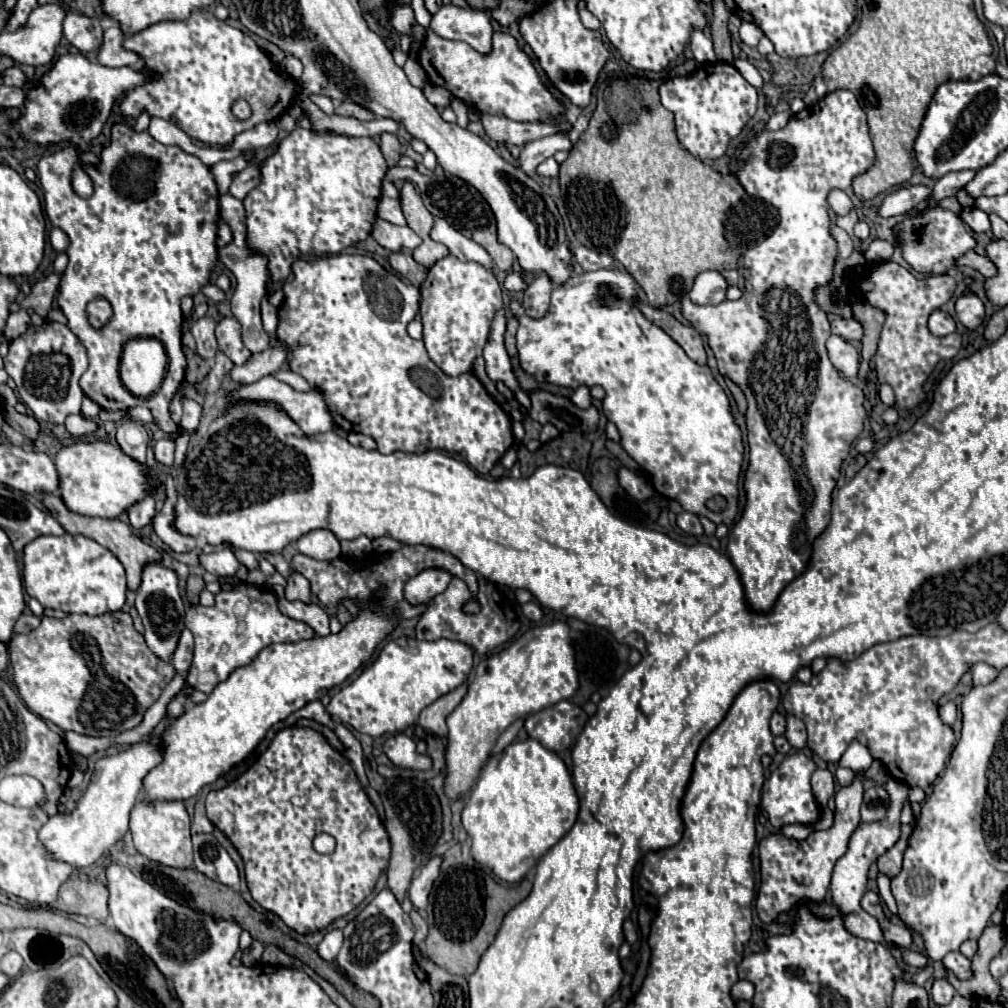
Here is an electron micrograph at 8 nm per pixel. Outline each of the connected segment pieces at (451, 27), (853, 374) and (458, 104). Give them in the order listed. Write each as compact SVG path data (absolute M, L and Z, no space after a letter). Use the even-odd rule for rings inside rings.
M445 4L433 14L431 28L443 38L467 42L477 52L491 50L493 26L487 10Z
M829 336L829 340L826 341L826 348L833 366L845 378L857 378L859 354L851 344L841 340L841 336Z
M457 98L452 99L450 106L456 114L456 118L457 118L456 123L459 124L461 128L465 128L465 126L469 124L469 120L468 120L468 112L470 109L469 106L467 106L467 104L461 102L461 100Z

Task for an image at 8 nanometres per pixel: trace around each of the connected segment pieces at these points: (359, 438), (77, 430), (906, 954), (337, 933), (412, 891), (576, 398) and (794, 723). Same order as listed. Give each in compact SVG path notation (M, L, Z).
M351 432L351 434L349 434L349 442L351 442L353 446L361 446L361 448L365 448L365 450L375 450L375 448L377 448L377 444L375 444L373 438L363 436L363 434L357 434L357 432Z
M71 414L67 416L67 422L65 422L65 428L67 432L71 432L73 436L83 436L83 434L89 434L95 430L95 424L83 416L77 416L77 414Z
M899 947L899 949L906 965L923 969L923 965L927 964L927 957L922 952L912 951L907 947Z
M331 930L323 942L317 946L317 952L321 954L321 958L325 958L327 962L333 962L341 950L343 944L343 932L341 930Z
M433 856L419 870L419 874L413 878L413 882L409 886L409 896L411 896L411 902L413 902L413 906L417 910L423 910L427 906L427 898L429 898L429 892L433 888L433 882L435 882L435 878L441 872L441 862L443 862L441 856Z
M579 386L579 388L575 390L575 394L571 396L571 400L573 400L573 404L577 404L579 408L587 408L587 406L591 404L589 388L587 388L587 386Z
M787 716L787 730L785 730L785 738L789 740L789 744L797 750L801 750L807 744L807 732L805 726L799 718L795 716Z

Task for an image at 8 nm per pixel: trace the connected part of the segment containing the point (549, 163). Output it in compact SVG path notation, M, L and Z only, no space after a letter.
M547 158L545 162L541 162L539 166L537 166L537 174L539 176L557 176L559 174L559 164L555 162L555 158Z

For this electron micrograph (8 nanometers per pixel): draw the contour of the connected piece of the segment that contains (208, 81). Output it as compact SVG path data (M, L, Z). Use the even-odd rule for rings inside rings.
M195 10L187 20L153 24L143 32L125 38L123 48L143 58L147 80L143 86L127 90L119 104L121 116L137 118L141 112L147 112L149 116L175 122L181 130L209 146L229 146L235 134L251 130L251 126L257 126L259 122L275 122L297 98L297 82L293 78L287 78L281 70L273 68L271 58L245 32L217 20L209 10ZM239 98L247 100L253 110L253 116L243 122L235 120L231 114L231 104Z

